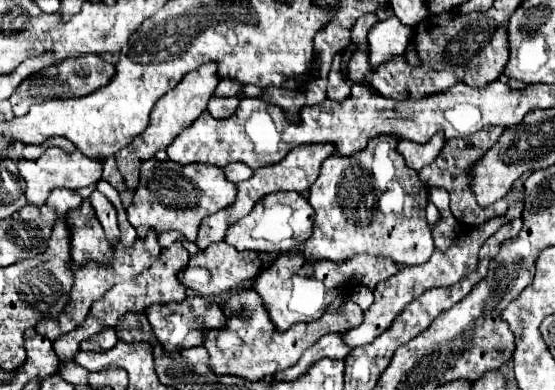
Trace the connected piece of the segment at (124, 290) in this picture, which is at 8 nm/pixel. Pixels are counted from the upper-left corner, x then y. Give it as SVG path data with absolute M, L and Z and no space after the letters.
M175 241L171 247L163 249L161 255L157 257L157 261L147 269L143 271L141 275L125 281L125 283L119 283L115 285L113 289L109 289L99 301L93 303L91 311L89 311L89 317L85 319L83 325L79 325L75 331L67 333L67 335L61 335L59 339L53 341L53 349L57 353L57 357L61 361L67 361L67 359L73 359L75 353L79 351L79 343L93 337L95 333L107 329L107 327L115 327L117 321L133 311L133 313L143 313L145 307L153 305L153 303L171 303L171 301L183 301L185 299L185 287L179 283L179 273L181 269L185 269L189 261L189 253L187 249L181 245L181 241Z

